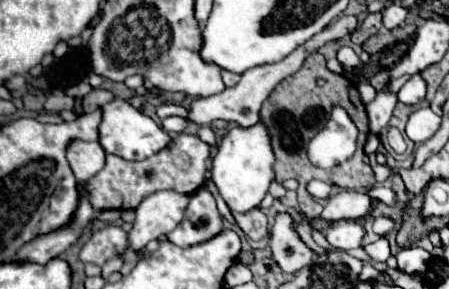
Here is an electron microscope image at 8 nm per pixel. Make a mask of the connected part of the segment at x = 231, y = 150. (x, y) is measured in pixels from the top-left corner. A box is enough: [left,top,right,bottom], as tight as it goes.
[213,123,275,213]

